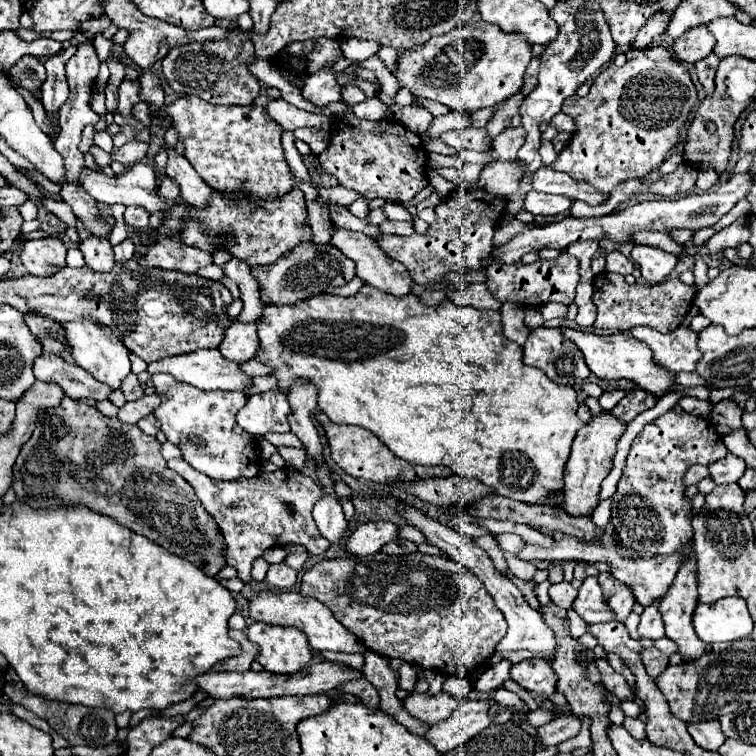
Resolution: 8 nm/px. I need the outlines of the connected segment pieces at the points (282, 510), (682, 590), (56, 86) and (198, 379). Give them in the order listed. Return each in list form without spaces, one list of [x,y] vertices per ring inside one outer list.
[[[182,458],[170,460],[170,470],[178,472],[194,488],[206,512],[216,520],[228,546],[226,562],[238,570],[238,578],[244,584],[252,582],[252,562],[260,558],[268,548],[302,544],[308,554],[322,554],[330,546],[330,542],[320,536],[320,530],[316,528],[316,522],[312,518],[312,506],[322,496],[322,490],[310,476],[304,476],[298,470],[286,468],[260,472],[250,480],[212,480],[210,476],[196,472]]]
[[[688,558],[680,570],[678,570],[678,576],[676,576],[676,586],[670,586],[668,594],[660,600],[658,608],[664,616],[664,626],[666,626],[666,636],[670,640],[676,642],[678,646],[678,654],[684,658],[684,662],[688,660],[696,660],[700,656],[704,656],[704,652],[710,650],[710,646],[706,646],[702,640],[698,640],[694,628],[692,628],[692,612],[698,604],[698,592],[696,592],[696,560],[694,558]]]
[[[70,46],[60,56],[50,56],[44,62],[46,80],[44,80],[40,92],[42,92],[42,104],[44,104],[46,112],[52,116],[52,122],[50,122],[52,132],[48,132],[50,140],[56,140],[56,136],[58,136],[58,132],[56,132],[56,128],[58,128],[58,110],[64,104],[64,100],[68,98],[68,84],[66,84],[66,78],[64,78],[64,64],[72,56],[72,52],[76,52],[74,46]]]
[[[196,350],[184,356],[168,356],[164,360],[148,364],[148,372],[152,376],[166,372],[174,376],[178,382],[186,382],[200,390],[244,390],[250,384],[250,378],[244,376],[244,372],[240,372],[238,364],[222,358],[218,350]]]

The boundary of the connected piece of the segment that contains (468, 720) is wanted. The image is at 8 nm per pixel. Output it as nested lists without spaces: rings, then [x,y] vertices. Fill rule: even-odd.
[[[468,700],[466,704],[460,704],[442,724],[432,726],[424,738],[440,754],[452,752],[462,742],[472,740],[472,736],[490,726],[488,708],[490,704],[486,704],[484,700]]]

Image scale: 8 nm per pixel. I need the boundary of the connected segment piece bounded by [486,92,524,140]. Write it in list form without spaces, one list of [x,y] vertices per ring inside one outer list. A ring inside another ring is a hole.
[[[518,92],[514,96],[510,96],[508,100],[504,100],[504,102],[494,106],[494,116],[486,124],[490,140],[494,140],[500,132],[504,132],[510,126],[520,126],[520,112],[518,112],[518,108],[520,108],[522,100],[524,100],[524,96]]]

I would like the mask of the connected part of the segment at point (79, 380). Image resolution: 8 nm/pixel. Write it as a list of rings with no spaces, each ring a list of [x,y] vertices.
[[[38,356],[34,360],[34,376],[46,384],[58,384],[64,394],[80,400],[80,398],[94,398],[106,400],[112,392],[106,384],[96,382],[88,372],[80,366],[70,366],[58,356]]]

